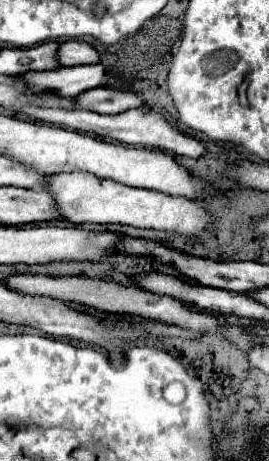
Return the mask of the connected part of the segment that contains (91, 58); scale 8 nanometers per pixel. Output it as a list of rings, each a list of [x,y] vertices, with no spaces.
[[[79,40],[61,42],[57,50],[59,66],[81,66],[81,64],[97,64],[99,54],[93,46]]]

